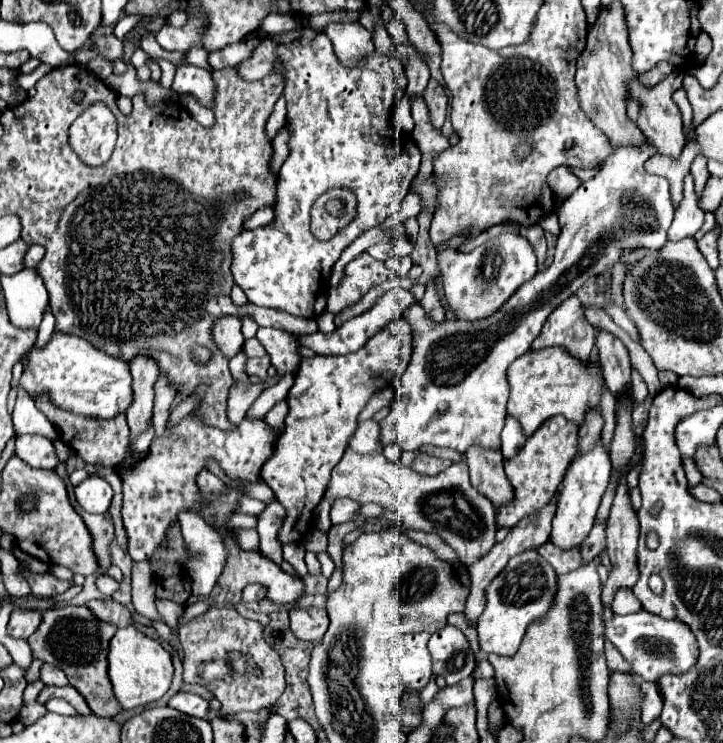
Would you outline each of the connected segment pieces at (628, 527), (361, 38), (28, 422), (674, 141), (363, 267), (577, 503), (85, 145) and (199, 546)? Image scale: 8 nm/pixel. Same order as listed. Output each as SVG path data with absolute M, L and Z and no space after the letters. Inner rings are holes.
M620 479L616 497L614 497L614 505L610 509L610 517L608 517L608 555L612 561L612 571L608 581L602 587L602 603L606 607L612 605L612 599L616 595L618 589L632 589L638 581L638 561L636 561L636 549L638 549L638 517L630 507L630 497L628 497L628 489L626 489L626 481Z
M328 23L324 33L330 37L336 55L344 65L358 65L374 51L372 33L356 23Z
M18 361L12 370L12 387L18 389L18 399L16 399L16 407L14 407L14 429L18 435L22 433L38 434L48 439L56 439L58 433L54 429L54 425L48 423L48 419L44 417L44 413L40 413L34 405L34 399L28 391L24 391L24 387L20 385L20 377L23 371L21 361Z
M674 71L672 75L668 75L656 87L644 87L636 77L632 77L632 81L628 83L628 99L640 103L640 115L638 115L638 121L636 121L638 129L648 137L648 141L656 141L658 153L664 153L664 155L670 155L670 157L678 157L684 143L686 143L682 115L680 115L676 103L672 101L672 93L682 87L682 79L684 79L684 73Z
M366 251L360 253L354 261L344 267L344 277L338 287L332 287L327 294L327 306L331 312L338 314L342 309L360 301L360 297L372 287L384 281L390 271L382 261L370 257Z
M598 441L596 449L586 453L586 455L578 455L572 465L568 467L568 473L560 485L560 495L558 495L558 509L552 521L552 533L550 533L550 541L560 547L560 549L574 549L580 547L584 543L584 539L588 537L592 525L594 525L594 517L600 505L600 499L608 487L608 479L610 479L610 457L604 451L602 443Z
M96 102L88 107L70 127L70 147L86 165L104 165L114 149L117 122L106 104Z
M182 511L178 515L178 521L182 525L182 533L184 533L184 539L186 539L186 547L190 549L190 555L196 555L198 553L198 559L192 559L188 563L188 569L186 569L186 577L190 581L190 587L192 587L192 593L196 597L204 597L208 595L218 577L222 575L224 571L224 565L226 565L226 559L228 559L228 547L226 547L226 539L220 531L216 531L214 527L206 525L204 519L200 515L196 515L194 511Z

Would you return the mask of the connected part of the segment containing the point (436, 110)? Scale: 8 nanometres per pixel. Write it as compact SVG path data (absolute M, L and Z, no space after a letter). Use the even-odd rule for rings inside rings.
M430 79L428 87L424 89L424 101L430 113L430 121L434 125L434 129L442 129L444 119L446 119L446 105L448 105L448 97L442 89L442 85L436 79Z

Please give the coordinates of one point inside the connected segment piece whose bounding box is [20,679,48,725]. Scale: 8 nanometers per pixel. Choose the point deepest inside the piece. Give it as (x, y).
(32, 711)

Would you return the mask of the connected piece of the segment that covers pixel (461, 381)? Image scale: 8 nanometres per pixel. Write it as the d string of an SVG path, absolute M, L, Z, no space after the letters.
M646 143L646 145L640 145L640 147L634 147L634 145L622 145L622 147L614 147L614 151L606 157L606 161L600 165L598 173L590 179L590 181L584 181L574 193L572 197L568 197L562 205L562 209L558 211L558 219L560 219L560 237L556 241L556 253L554 253L554 261L548 269L542 269L536 273L536 277L532 277L530 281L526 281L496 313L492 313L490 317L484 317L484 319L474 319L474 321L464 321L464 319L444 319L442 323L434 323L432 319L428 319L424 315L424 309L414 303L410 305L406 311L404 311L404 319L410 323L412 327L412 357L410 357L410 363L408 363L408 369L400 375L400 377L394 377L392 379L392 389L394 389L394 399L390 403L390 413L388 417L384 417L378 425L380 425L380 443L385 447L388 444L396 443L402 451L418 451L422 445L434 445L434 447L450 447L450 449L456 449L460 453L466 453L466 449L470 445L488 445L488 447L500 447L500 431L504 427L504 419L506 419L506 399L508 399L508 381L504 377L508 365L512 361L516 361L520 355L524 355L532 341L540 335L540 329L544 325L544 321L548 319L548 315L562 303L566 301L568 297L572 297L590 277L594 275L600 275L602 271L606 271L608 267L612 267L618 259L622 259L624 253L630 253L630 251L636 251L636 249L660 249L664 243L666 243L666 231L674 219L674 205L672 205L672 199L670 199L670 183L666 177L658 177L658 175L650 175L646 169L644 169L644 163L656 155L656 147L652 143Z

